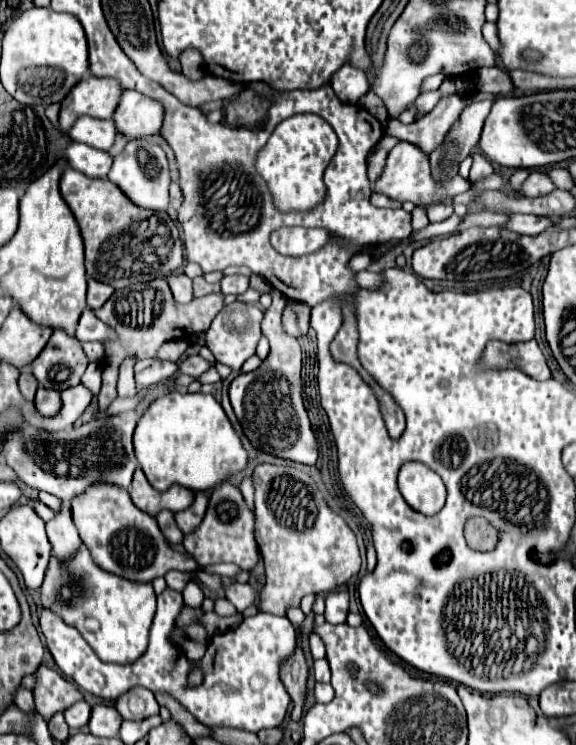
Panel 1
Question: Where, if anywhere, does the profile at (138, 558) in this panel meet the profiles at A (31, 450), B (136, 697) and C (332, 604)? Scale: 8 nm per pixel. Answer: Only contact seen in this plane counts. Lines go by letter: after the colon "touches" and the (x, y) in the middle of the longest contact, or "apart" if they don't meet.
A: touches (97, 484)
B: apart
C: apart

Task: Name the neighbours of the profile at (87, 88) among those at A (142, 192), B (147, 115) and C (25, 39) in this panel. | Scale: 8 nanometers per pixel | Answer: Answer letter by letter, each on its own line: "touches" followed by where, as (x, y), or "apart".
A: apart
B: touches (118, 103)
C: touches (70, 90)

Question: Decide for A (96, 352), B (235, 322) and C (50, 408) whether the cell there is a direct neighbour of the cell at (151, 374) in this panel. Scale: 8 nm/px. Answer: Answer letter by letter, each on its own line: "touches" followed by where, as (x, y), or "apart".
A: apart
B: apart
C: apart

